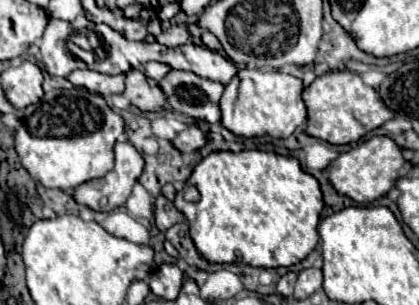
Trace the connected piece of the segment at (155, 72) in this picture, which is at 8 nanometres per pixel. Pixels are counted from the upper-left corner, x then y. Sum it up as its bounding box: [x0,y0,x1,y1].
[143,62,171,80]

